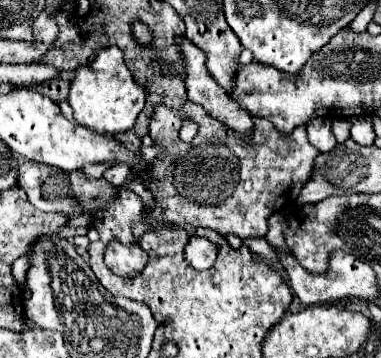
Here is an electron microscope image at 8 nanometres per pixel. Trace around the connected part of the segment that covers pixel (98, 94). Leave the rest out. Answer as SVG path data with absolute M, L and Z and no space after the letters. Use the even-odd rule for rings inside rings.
M118 47L96 51L96 59L92 63L76 69L76 77L72 81L68 97L68 103L74 109L74 119L82 127L106 137L130 131L138 119L138 113L144 109L144 101L146 91L134 81L132 73L124 65L124 57Z

